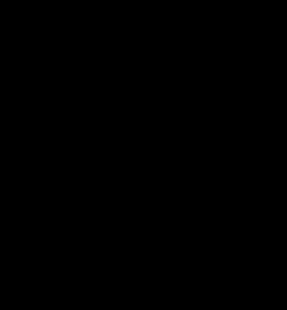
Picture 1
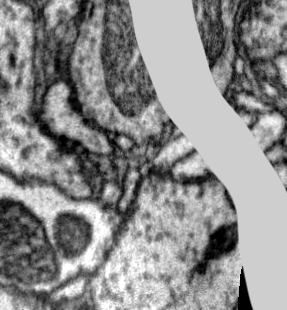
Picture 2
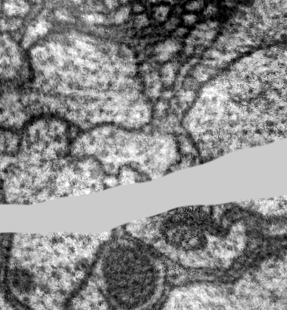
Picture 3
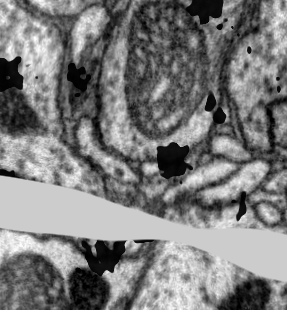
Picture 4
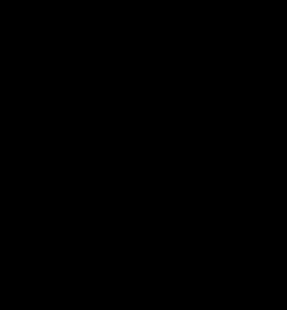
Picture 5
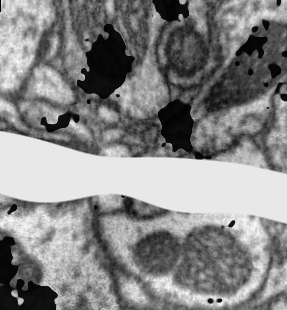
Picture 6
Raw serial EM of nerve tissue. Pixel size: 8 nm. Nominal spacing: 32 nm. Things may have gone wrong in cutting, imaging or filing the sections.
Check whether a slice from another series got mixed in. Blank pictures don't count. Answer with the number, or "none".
3

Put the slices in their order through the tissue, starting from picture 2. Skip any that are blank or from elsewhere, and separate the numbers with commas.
2, 4, 6

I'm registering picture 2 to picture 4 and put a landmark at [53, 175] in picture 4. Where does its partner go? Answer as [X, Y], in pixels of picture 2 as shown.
[23, 160]

